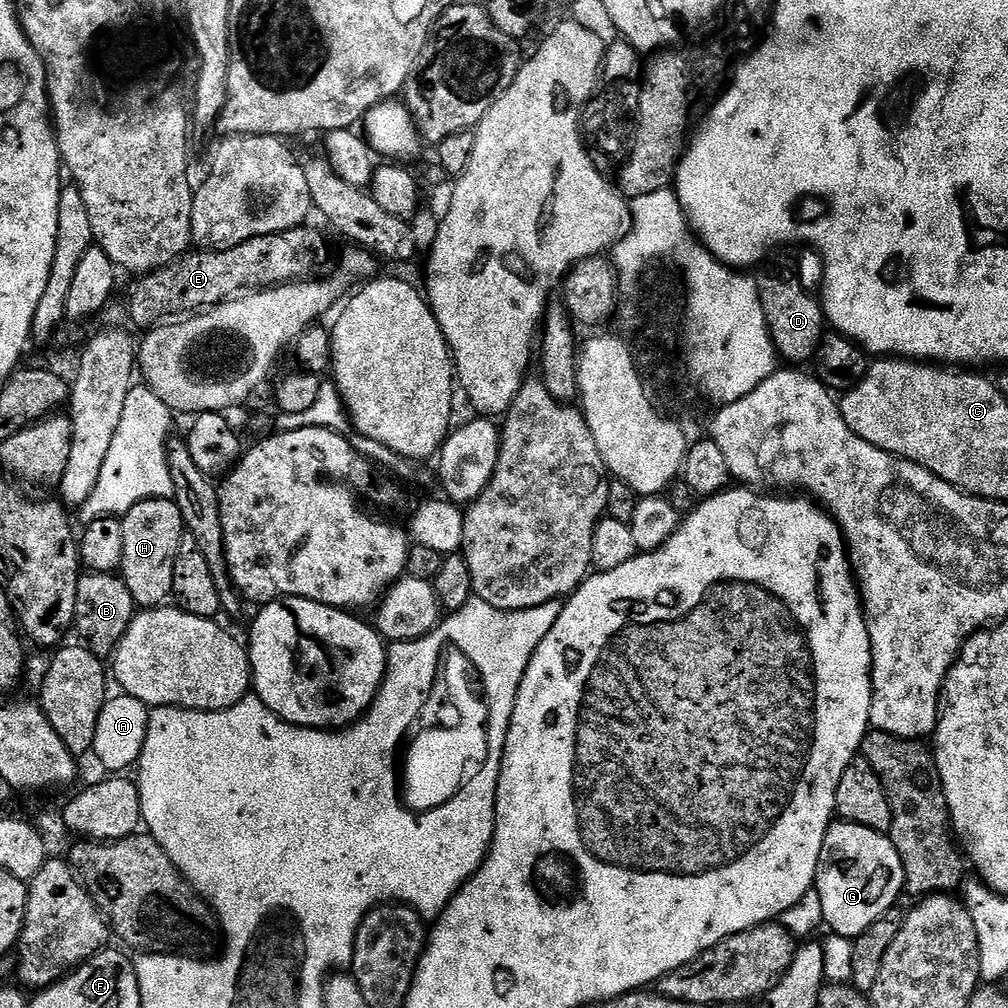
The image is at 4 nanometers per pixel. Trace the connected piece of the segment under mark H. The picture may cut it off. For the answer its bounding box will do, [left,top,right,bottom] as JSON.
[120,499,186,609]

